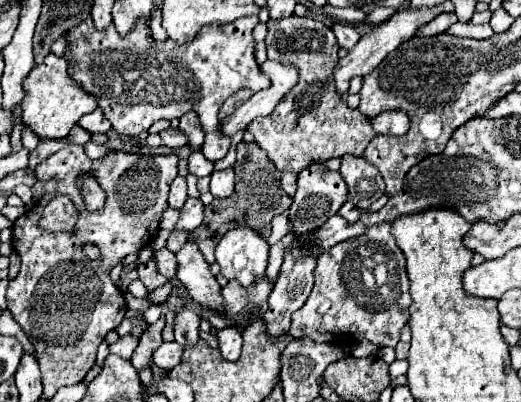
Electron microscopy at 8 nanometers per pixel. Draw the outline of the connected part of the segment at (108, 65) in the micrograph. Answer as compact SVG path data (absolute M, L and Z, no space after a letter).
M92 17L84 19L78 27L72 27L66 33L66 53L64 59L68 59L68 73L84 91L90 91L90 95L96 95L98 107L104 111L104 117L112 123L112 127L120 135L140 135L142 131L148 131L150 125L158 119L179 119L186 112L193 110L198 113L201 125L203 126L205 138L202 153L208 161L216 163L220 161L228 149L230 149L230 137L222 135L220 129L220 119L218 111L232 93L238 89L251 89L262 91L270 87L270 79L260 71L260 65L254 59L254 37L252 37L252 27L258 23L258 17L244 17L236 19L226 25L208 25L198 31L196 39L178 45L172 43L172 39L166 41L156 41L150 35L148 23L136 23L136 27L128 35L118 35L116 27L108 27L108 31L96 31Z

